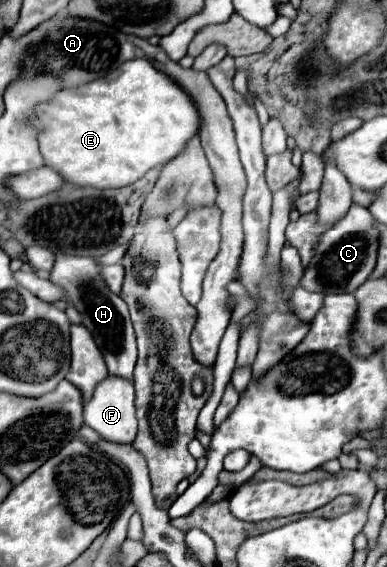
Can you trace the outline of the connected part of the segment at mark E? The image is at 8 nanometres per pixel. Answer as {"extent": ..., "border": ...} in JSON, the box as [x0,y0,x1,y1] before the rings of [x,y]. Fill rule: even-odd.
{"extent":[31,58,199,188],"border":[[[137,58],[137,60],[123,62],[117,70],[113,70],[107,76],[101,76],[101,78],[89,82],[89,84],[83,84],[83,86],[77,86],[77,88],[69,88],[69,90],[59,90],[51,100],[39,102],[35,106],[35,114],[37,116],[31,120],[31,126],[37,130],[37,142],[39,142],[45,166],[53,168],[57,174],[61,174],[67,184],[73,184],[73,186],[91,186],[91,188],[121,188],[121,186],[133,184],[137,178],[141,178],[151,168],[161,166],[161,164],[169,162],[173,156],[177,156],[177,152],[181,152],[181,148],[185,146],[185,142],[189,138],[193,138],[197,134],[197,128],[199,128],[199,116],[197,116],[197,110],[193,108],[193,102],[189,102],[189,98],[185,96],[185,92],[177,84],[173,84],[173,80],[169,80],[163,72],[157,72],[149,64],[147,58]]]}

